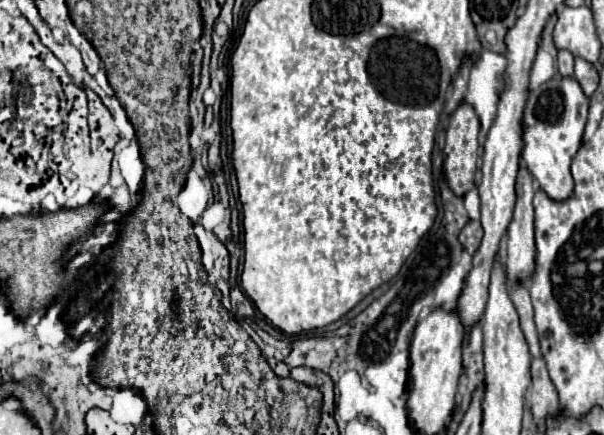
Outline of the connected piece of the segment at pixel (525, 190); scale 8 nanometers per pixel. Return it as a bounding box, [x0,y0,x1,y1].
[506,167,536,281]

